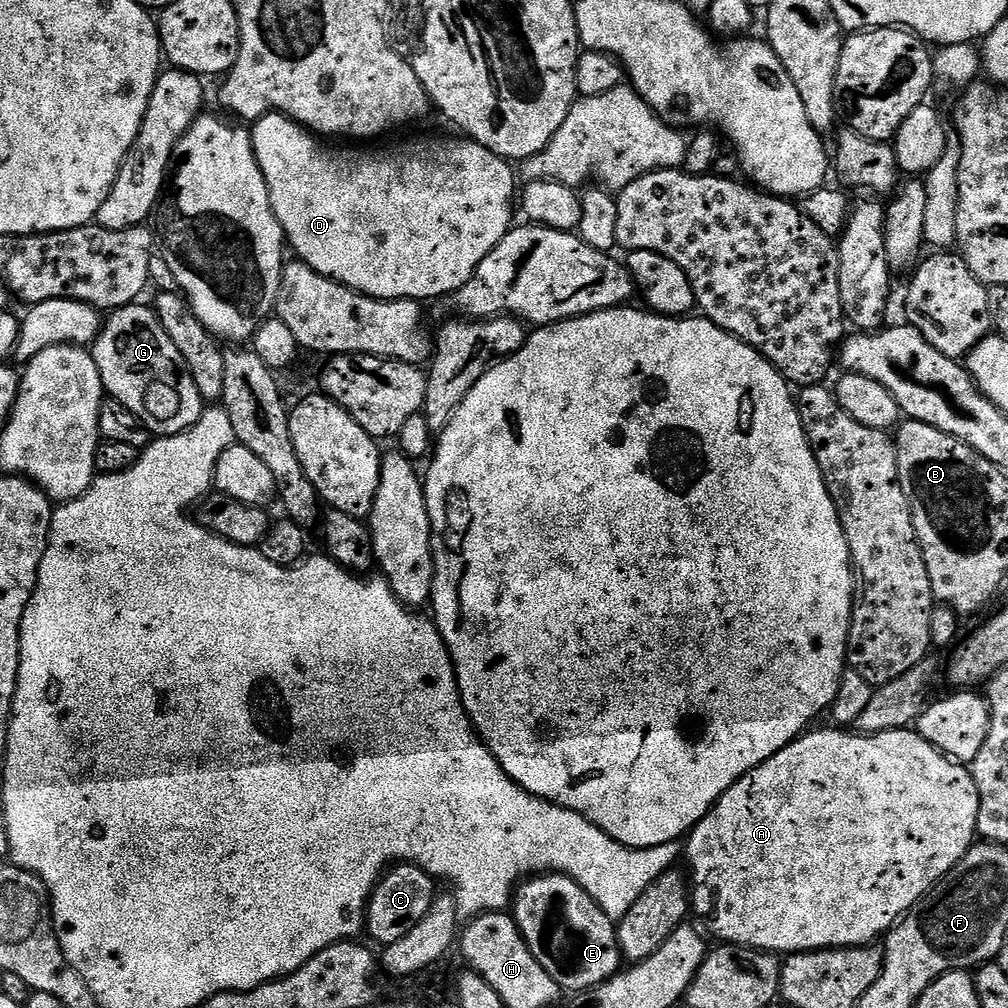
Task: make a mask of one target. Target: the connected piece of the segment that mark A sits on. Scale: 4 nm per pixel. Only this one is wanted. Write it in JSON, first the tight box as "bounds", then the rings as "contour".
{"bounds":[686,726,980,954],"contour":[[[836,726],[827,727],[817,732],[805,731],[791,744],[778,750],[778,754],[747,772],[738,782],[734,782],[734,786],[730,786],[730,790],[726,790],[726,794],[722,794],[719,802],[712,805],[710,811],[688,833],[686,860],[688,856],[688,864],[692,867],[690,904],[695,915],[697,912],[708,923],[717,941],[743,944],[745,948],[758,948],[773,954],[817,952],[823,948],[857,948],[863,944],[872,944],[879,941],[897,921],[907,916],[966,855],[977,839],[976,823],[980,805],[978,786],[965,765],[943,756],[915,730],[879,732],[866,736]]]}

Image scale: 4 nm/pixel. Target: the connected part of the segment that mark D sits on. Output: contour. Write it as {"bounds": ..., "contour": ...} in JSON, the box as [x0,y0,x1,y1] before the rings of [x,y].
{"bounds":[250,114,518,302],"contour":[[[269,114],[263,116],[258,121],[255,121],[251,125],[250,135],[252,137],[252,151],[256,154],[256,161],[258,166],[262,170],[262,174],[266,178],[266,186],[268,187],[268,193],[270,194],[270,202],[272,203],[272,209],[274,214],[278,218],[278,222],[282,226],[287,243],[297,252],[299,259],[303,263],[310,265],[315,272],[328,276],[331,280],[336,280],[339,284],[345,284],[348,288],[353,288],[356,292],[363,292],[366,296],[372,296],[375,300],[418,300],[421,302],[427,302],[431,296],[448,296],[451,297],[462,286],[466,286],[466,282],[470,282],[470,278],[475,276],[478,266],[486,258],[486,254],[490,254],[490,250],[494,250],[494,246],[498,246],[498,242],[502,242],[502,238],[513,227],[514,221],[512,221],[512,204],[514,208],[514,201],[518,196],[518,184],[516,188],[516,180],[518,181],[517,173],[514,171],[513,165],[502,159],[498,154],[494,154],[486,146],[477,144],[475,140],[467,138],[459,138],[460,140],[428,140],[425,144],[408,144],[405,148],[396,148],[393,152],[355,152],[355,147],[344,146],[348,148],[327,148],[327,143],[321,142],[313,133],[309,132],[307,128],[296,123],[294,120],[288,119],[287,116],[281,116],[279,114]]]}

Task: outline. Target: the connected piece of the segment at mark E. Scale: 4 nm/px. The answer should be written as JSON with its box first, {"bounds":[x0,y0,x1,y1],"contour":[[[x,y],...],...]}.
{"bounds":[510,874,621,993],"contour":[[[537,874],[523,881],[515,889],[510,915],[528,943],[530,954],[538,958],[542,970],[546,970],[565,993],[587,993],[588,989],[605,984],[621,971],[617,925],[570,877]]]}

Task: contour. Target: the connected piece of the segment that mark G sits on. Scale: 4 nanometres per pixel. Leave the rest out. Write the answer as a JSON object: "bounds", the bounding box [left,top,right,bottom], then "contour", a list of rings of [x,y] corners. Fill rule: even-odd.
{"bounds":[90,302,206,437],"contour":[[[137,302],[115,309],[109,316],[90,348],[105,393],[134,413],[157,437],[177,436],[195,426],[206,411],[206,401],[198,394],[178,346],[170,342],[170,334],[156,317],[155,307]]]}

